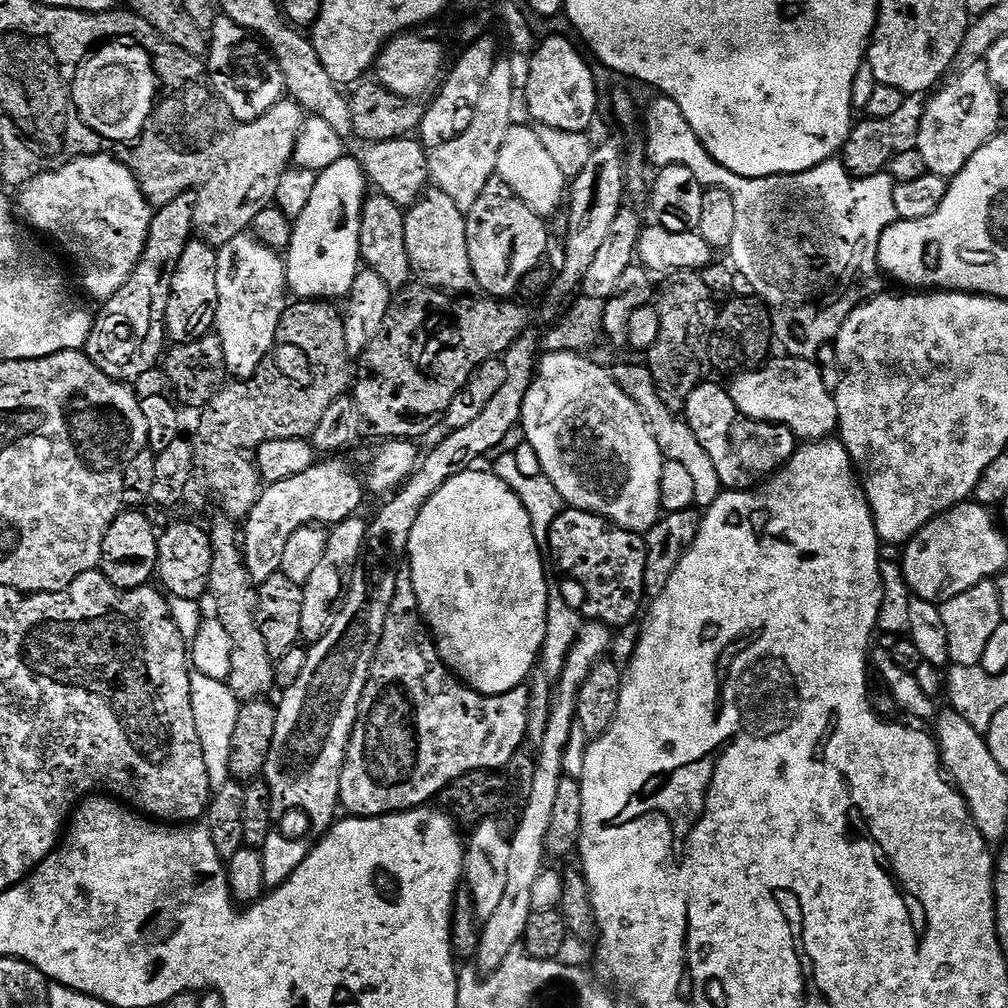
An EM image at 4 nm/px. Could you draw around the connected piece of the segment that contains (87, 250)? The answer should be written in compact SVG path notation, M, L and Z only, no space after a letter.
M111 154L80 156L61 168L53 168L51 172L35 176L28 184L23 185L19 189L18 212L29 229L35 230L41 237L53 236L64 247L65 254L76 263L76 268L80 271L80 280L84 283L85 290L97 302L103 302L111 298L126 282L126 278L140 260L148 237L154 209L142 194L140 186L133 172L115 156Z

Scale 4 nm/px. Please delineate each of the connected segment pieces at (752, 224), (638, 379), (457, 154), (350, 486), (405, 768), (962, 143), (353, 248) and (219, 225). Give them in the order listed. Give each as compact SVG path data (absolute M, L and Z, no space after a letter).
M660 94L655 97L657 100L648 108L648 113L643 113L642 124L644 120L644 128L648 131L648 144L646 143L646 156L649 161L656 163L657 169L662 169L667 164L681 164L690 170L694 170L694 178L698 178L698 182L703 184L705 188L724 188L734 198L734 238L732 239L732 247L730 255L732 255L731 263L734 265L735 271L739 273L742 280L745 280L750 287L753 288L755 295L768 305L772 314L772 335L775 343L785 348L787 355L792 358L801 360L812 360L820 352L823 344L831 345L835 341L836 336L840 333L840 327L846 322L846 318L853 312L857 304L863 304L866 299L864 291L868 288L868 280L864 276L856 276L870 261L875 257L878 250L878 242L882 238L882 234L891 224L896 223L898 217L894 210L894 190L896 189L896 181L888 175L887 171L879 172L876 176L870 178L858 178L852 176L844 169L843 163L839 159L833 158L824 164L814 166L805 172L798 174L790 174L789 176L767 176L766 178L758 178L751 180L750 178L742 178L738 174L734 174L730 170L726 170L726 166L722 166L718 162L714 162L714 158L704 148L704 144L694 134L694 130L690 126L690 122L686 122L686 118L682 114L682 110L678 110L678 102L674 102L669 96Z
M647 363L611 365L610 371L614 382L618 382L621 390L630 398L634 398L634 402L644 412L652 436L658 442L664 459L679 462L694 477L695 507L700 510L707 510L720 497L722 489L718 470L714 470L714 462L710 462L710 454L706 454L706 450L702 450L702 442L698 442L694 430L690 430L687 420L677 415L673 409L668 408L666 402L662 402Z
M500 58L486 80L481 97L472 106L469 120L461 129L461 134L429 153L428 171L433 183L449 195L465 214L470 210L472 201L485 189L486 182L495 177L498 150L502 148L505 136L514 124L513 110L514 68L504 58Z
M328 458L323 462L312 465L310 470L302 470L302 474L294 474L294 478L286 478L282 482L274 482L267 485L261 491L258 502L250 510L242 524L242 547L244 549L244 561L248 564L250 578L257 585L266 582L276 572L280 571L282 562L282 550L286 550L286 542L290 542L290 534L294 534L299 528L309 526L335 526L346 519L355 517L360 511L360 503L366 497L366 488L360 480L344 464L339 464L339 459Z
M401 567L398 574L398 586L394 586L394 602L390 602L386 614L386 626L382 630L380 645L376 647L376 657L372 663L372 674L366 682L366 690L362 694L360 713L356 719L356 725L352 731L352 741L348 743L348 761L340 775L340 803L343 811L352 818L371 818L374 816L391 816L394 812L406 812L429 803L431 798L439 797L445 786L454 782L459 776L465 776L468 772L487 772L489 770L504 770L504 767L516 756L520 747L525 747L528 734L528 711L530 710L530 694L528 688L521 686L510 690L506 694L497 696L484 696L481 692L475 692L467 684L453 676L448 665L441 660L436 641L432 639L428 625L420 617L418 606L418 594L414 594L414 582L412 581L411 568Z
M968 62L963 66L965 68L957 76L949 75L927 97L928 105L920 116L920 129L916 132L914 147L922 154L922 162L926 162L933 176L951 178L958 175L966 162L970 162L974 154L978 154L978 150L982 150L982 146L986 146L986 142L990 142L1002 128L1002 92L994 86L987 66L983 62Z
M346 154L338 162L323 169L316 177L314 194L306 202L306 210L296 219L292 226L292 241L286 246L286 267L288 269L288 291L301 301L336 302L340 296L347 297L354 286L354 278L361 271L360 258L360 215L364 201L370 192L370 181L364 175L362 166Z
M285 98L249 124L237 123L233 127L230 142L216 163L216 169L195 193L192 226L199 239L219 246L247 233L255 225L256 215L269 208L276 199L278 182L282 182L282 174L288 171L293 161L296 139L304 129L305 119L306 112L300 105Z

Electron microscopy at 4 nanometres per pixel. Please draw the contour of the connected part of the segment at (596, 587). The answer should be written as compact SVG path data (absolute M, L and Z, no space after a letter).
M565 507L550 526L547 547L552 548L561 570L584 587L588 605L582 612L589 621L606 624L612 630L635 622L640 607L642 612L646 604L646 546L641 533L620 528L592 512Z

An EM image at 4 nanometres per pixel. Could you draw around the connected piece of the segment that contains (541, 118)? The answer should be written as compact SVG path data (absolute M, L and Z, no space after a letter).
M548 36L537 43L530 56L532 65L528 68L528 85L524 88L528 112L537 125L575 132L591 129L596 120L596 80L591 66L584 61L585 53L581 52L564 36Z

